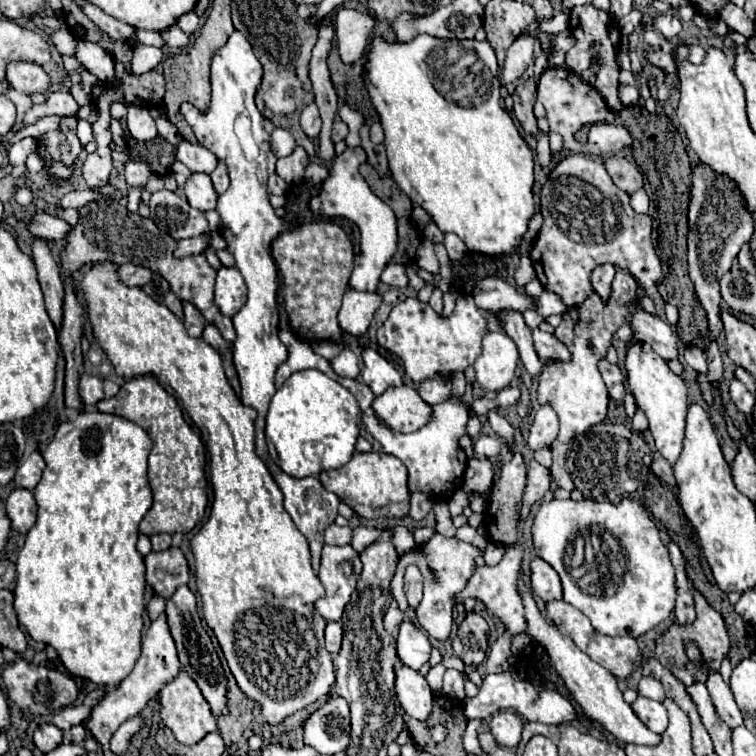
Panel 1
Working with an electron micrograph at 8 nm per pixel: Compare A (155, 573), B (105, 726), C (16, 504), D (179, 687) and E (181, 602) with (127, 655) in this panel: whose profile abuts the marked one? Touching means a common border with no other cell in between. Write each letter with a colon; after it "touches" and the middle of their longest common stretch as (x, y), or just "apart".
A: touches (144, 573)
B: touches (134, 665)
C: touches (36, 511)
D: apart
E: apart

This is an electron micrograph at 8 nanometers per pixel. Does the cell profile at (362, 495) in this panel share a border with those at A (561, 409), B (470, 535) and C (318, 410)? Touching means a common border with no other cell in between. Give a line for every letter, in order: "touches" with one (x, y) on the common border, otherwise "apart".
A: apart
B: apart
C: touches (339, 466)

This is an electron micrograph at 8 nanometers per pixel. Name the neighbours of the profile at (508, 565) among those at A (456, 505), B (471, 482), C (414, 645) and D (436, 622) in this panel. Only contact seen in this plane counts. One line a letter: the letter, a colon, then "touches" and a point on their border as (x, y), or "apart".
A: apart
B: apart
C: apart
D: touches (467, 580)

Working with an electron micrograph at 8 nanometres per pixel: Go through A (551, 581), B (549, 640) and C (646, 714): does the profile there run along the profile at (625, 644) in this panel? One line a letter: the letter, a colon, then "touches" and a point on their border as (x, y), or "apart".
A: touches (554, 599)
B: touches (581, 649)
C: apart

